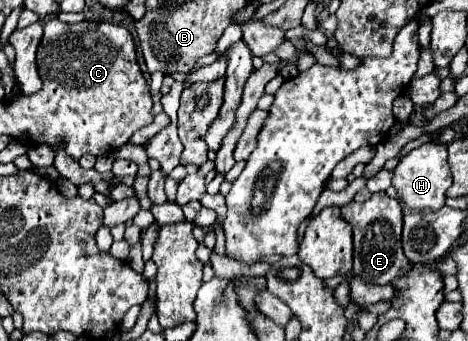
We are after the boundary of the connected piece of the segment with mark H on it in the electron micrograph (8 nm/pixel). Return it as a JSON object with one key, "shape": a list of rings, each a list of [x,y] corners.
{"shape":[[[429,142],[429,144],[423,144],[419,148],[411,150],[407,156],[403,156],[399,160],[399,164],[393,172],[393,186],[405,208],[411,208],[415,212],[441,210],[447,200],[445,192],[451,186],[451,172],[447,166],[447,148],[443,144]]]}

